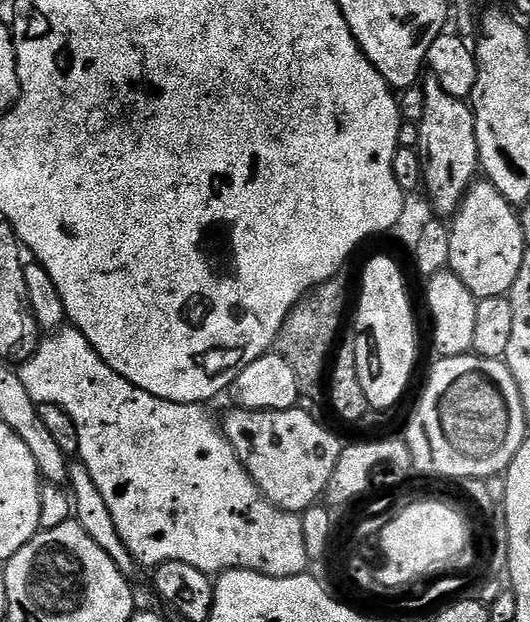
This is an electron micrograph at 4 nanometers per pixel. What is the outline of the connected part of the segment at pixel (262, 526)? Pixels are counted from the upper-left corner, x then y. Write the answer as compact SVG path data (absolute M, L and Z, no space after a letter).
M70 325L62 329L52 330L47 340L31 355L31 360L18 372L20 380L28 390L29 397L35 404L48 403L51 407L60 407L71 418L75 426L75 439L79 442L79 455L87 466L86 474L95 483L97 490L104 499L109 513L112 515L113 525L126 545L128 552L135 559L140 568L154 569L169 561L185 561L185 565L193 565L193 569L201 569L208 577L218 576L225 571L260 571L263 575L273 577L293 577L302 575L308 570L309 560L307 546L303 536L302 518L294 511L282 511L274 507L268 499L259 492L259 487L251 479L251 473L243 466L235 447L227 440L224 428L215 424L213 416L207 412L206 406L197 403L174 403L165 401L161 397L153 397L153 393L145 393L145 389L135 387L125 377L121 377L109 364L97 354L93 345L89 345L86 337L76 327Z

